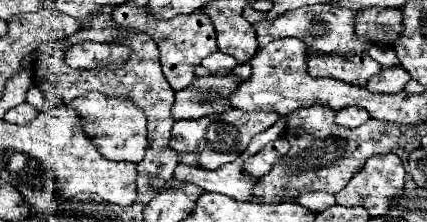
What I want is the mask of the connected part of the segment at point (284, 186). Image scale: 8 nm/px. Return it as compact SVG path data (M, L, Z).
M301 107L293 115L287 115L287 135L291 149L285 159L277 161L273 169L259 181L253 191L255 203L279 203L293 201L299 191L327 191L339 193L349 179L361 169L365 159L377 153L389 153L397 139L399 129L391 129L387 121L369 119L361 127L349 129L335 123L335 111L331 107Z

